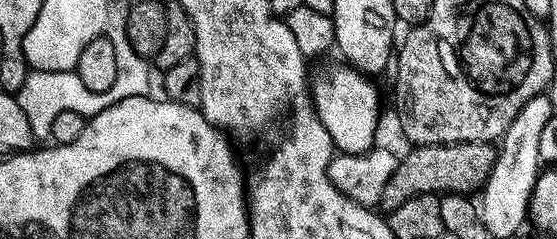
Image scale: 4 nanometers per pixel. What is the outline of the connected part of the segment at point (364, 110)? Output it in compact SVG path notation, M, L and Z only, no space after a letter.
M341 65L341 70L336 70L329 76L328 82L315 83L311 91L312 100L316 107L316 115L322 120L326 132L330 134L333 147L342 154L363 154L364 151L373 149L376 138L376 125L380 122L380 94L371 77L365 76L361 71L351 65Z

